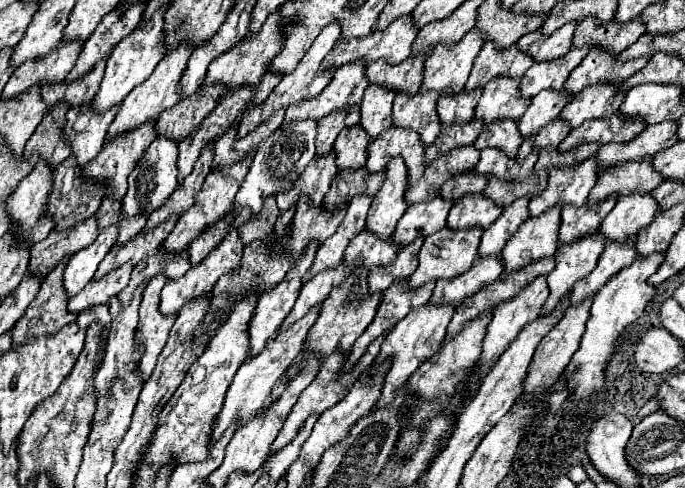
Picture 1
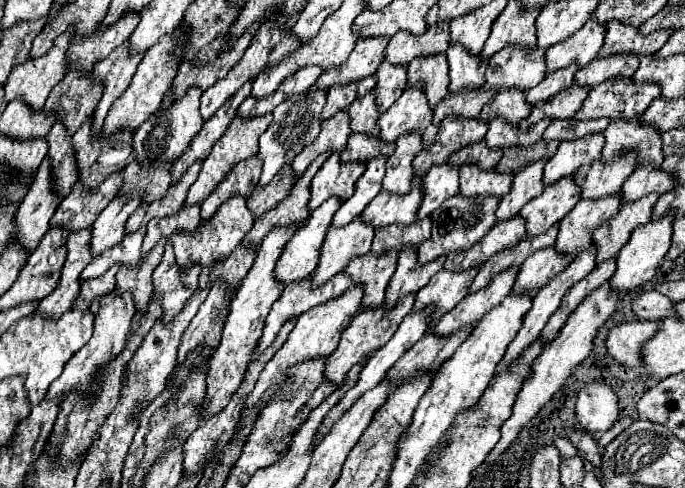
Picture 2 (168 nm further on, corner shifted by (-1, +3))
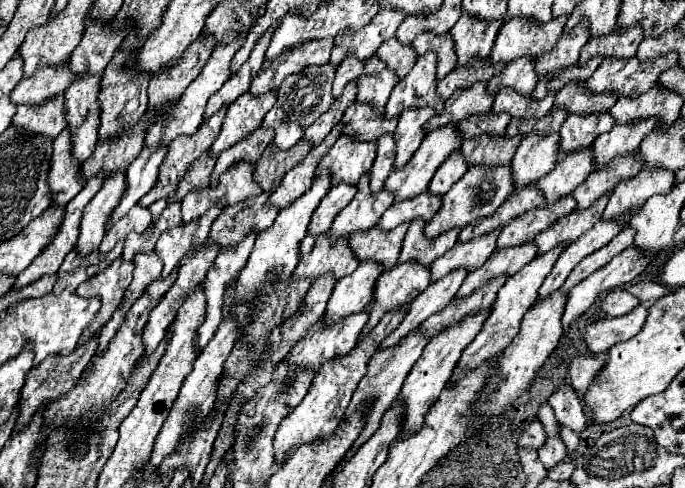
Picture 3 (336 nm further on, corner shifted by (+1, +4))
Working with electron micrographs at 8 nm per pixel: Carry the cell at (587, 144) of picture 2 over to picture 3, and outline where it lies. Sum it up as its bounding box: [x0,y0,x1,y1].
[558,114,614,154]

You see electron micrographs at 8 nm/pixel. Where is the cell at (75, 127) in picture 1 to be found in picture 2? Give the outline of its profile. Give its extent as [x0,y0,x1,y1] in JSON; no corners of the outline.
[92,41,142,135]

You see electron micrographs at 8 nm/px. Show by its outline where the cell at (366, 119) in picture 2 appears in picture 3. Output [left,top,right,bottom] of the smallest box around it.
[356,68,398,114]

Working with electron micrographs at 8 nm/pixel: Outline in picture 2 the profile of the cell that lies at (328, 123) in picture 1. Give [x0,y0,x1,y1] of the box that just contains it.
[322,83,358,119]

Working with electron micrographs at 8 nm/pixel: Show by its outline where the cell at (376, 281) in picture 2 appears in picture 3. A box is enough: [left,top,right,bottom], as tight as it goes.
[348,222,410,272]

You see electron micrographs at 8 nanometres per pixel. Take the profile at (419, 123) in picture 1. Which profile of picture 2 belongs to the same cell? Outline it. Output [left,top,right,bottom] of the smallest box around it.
[408,55,448,107]

